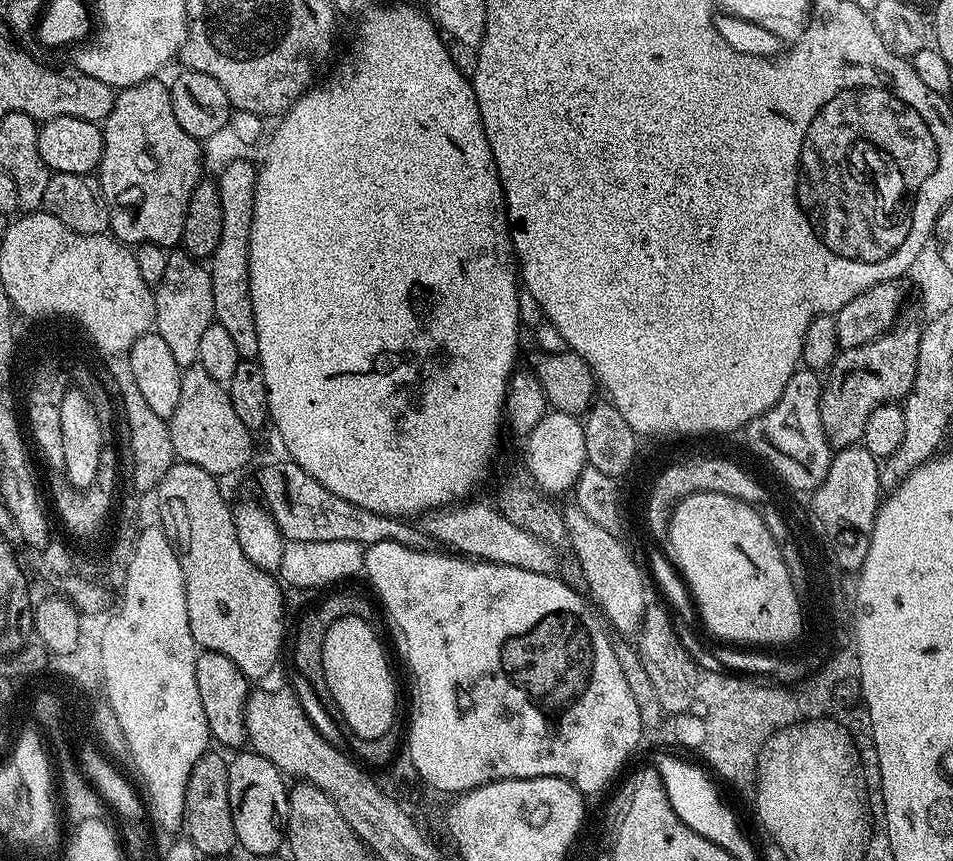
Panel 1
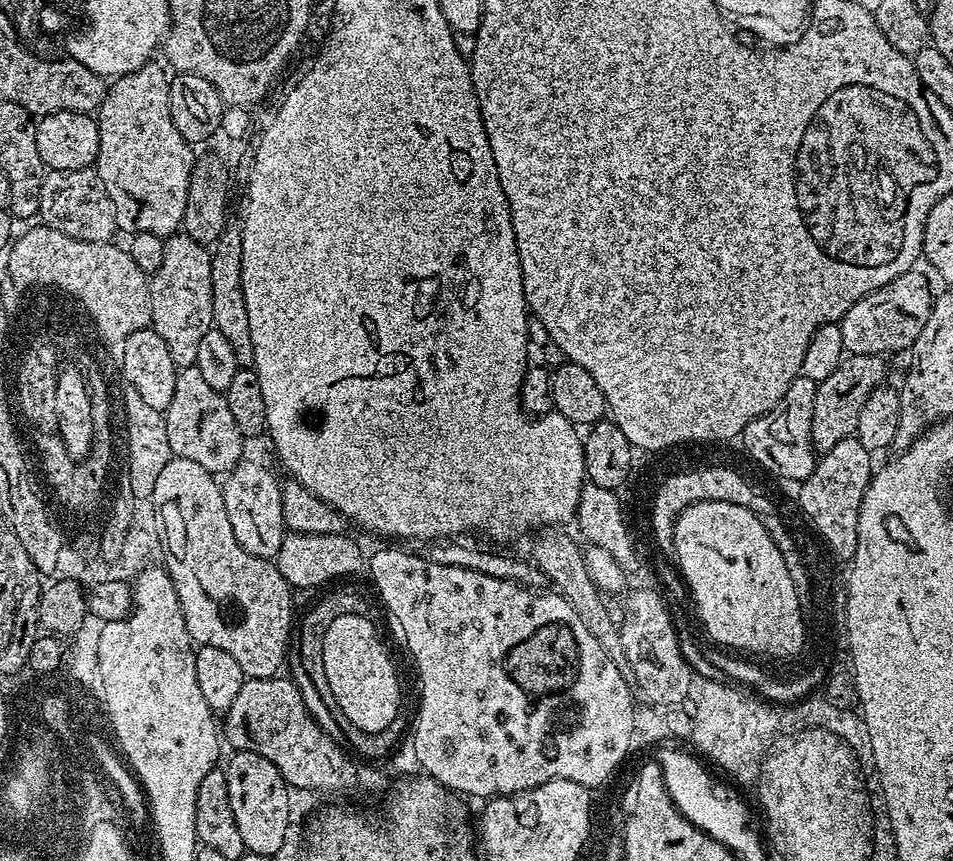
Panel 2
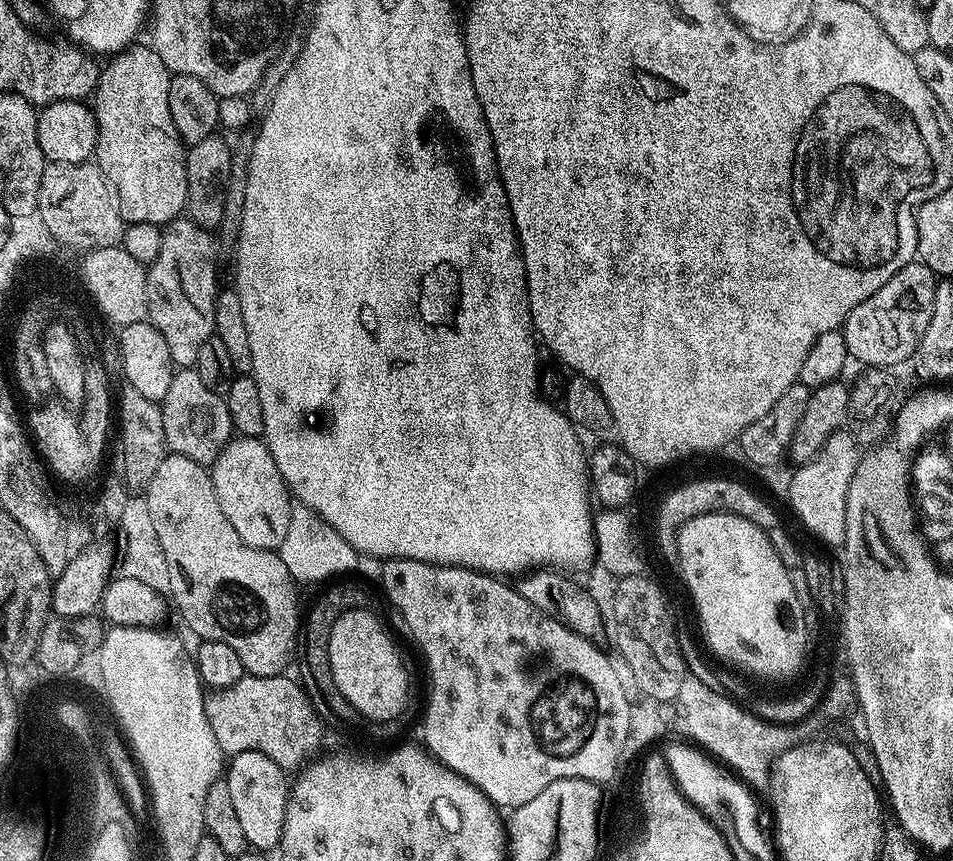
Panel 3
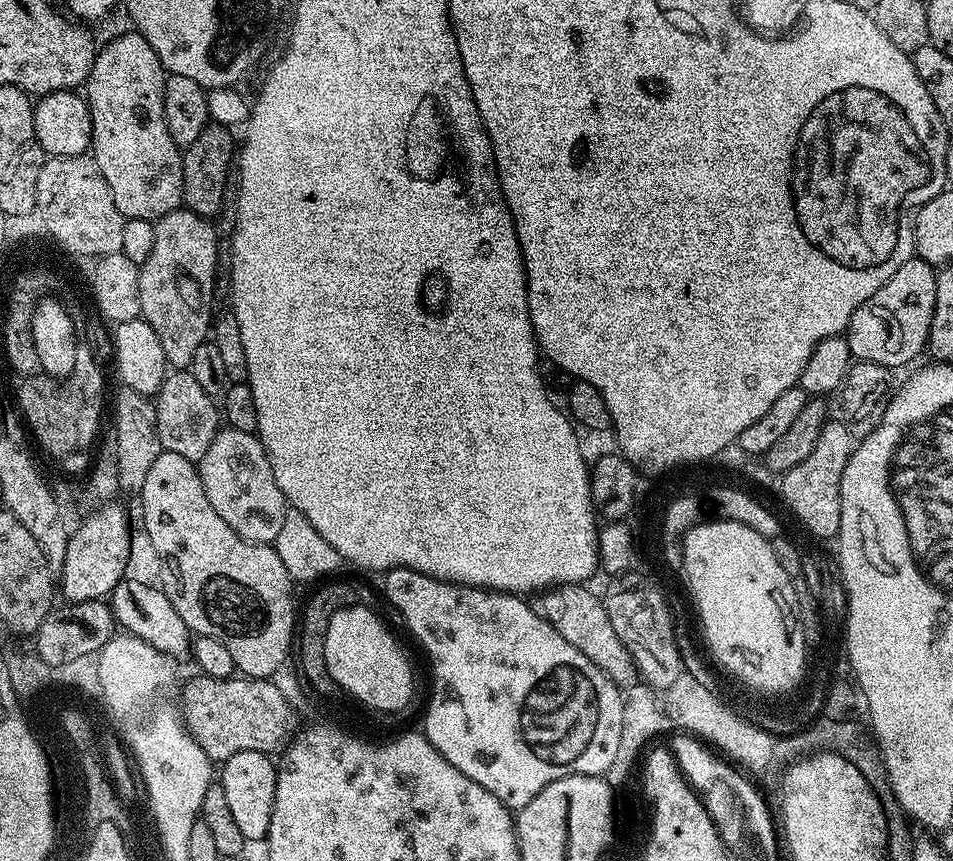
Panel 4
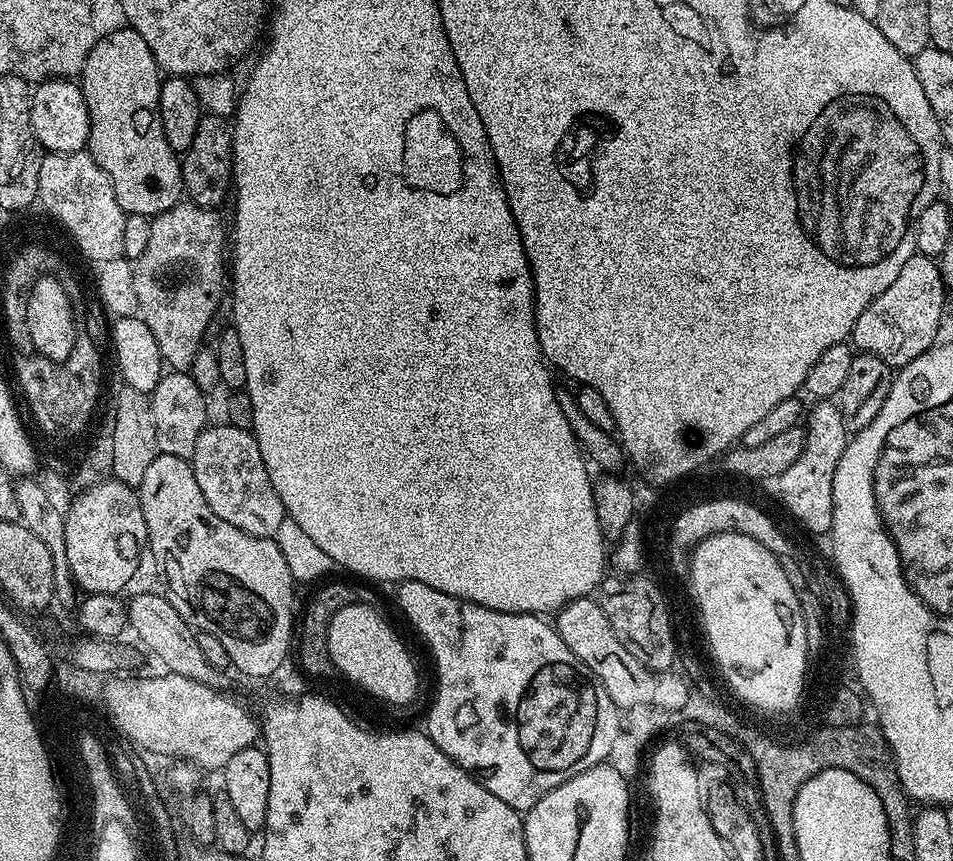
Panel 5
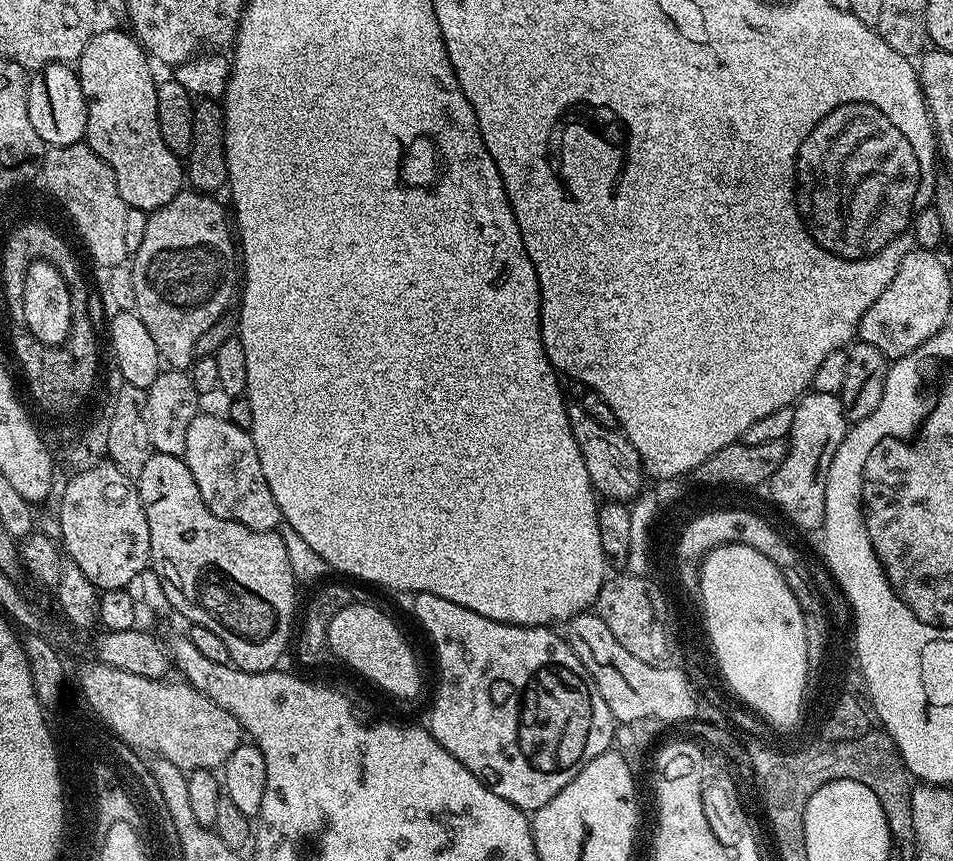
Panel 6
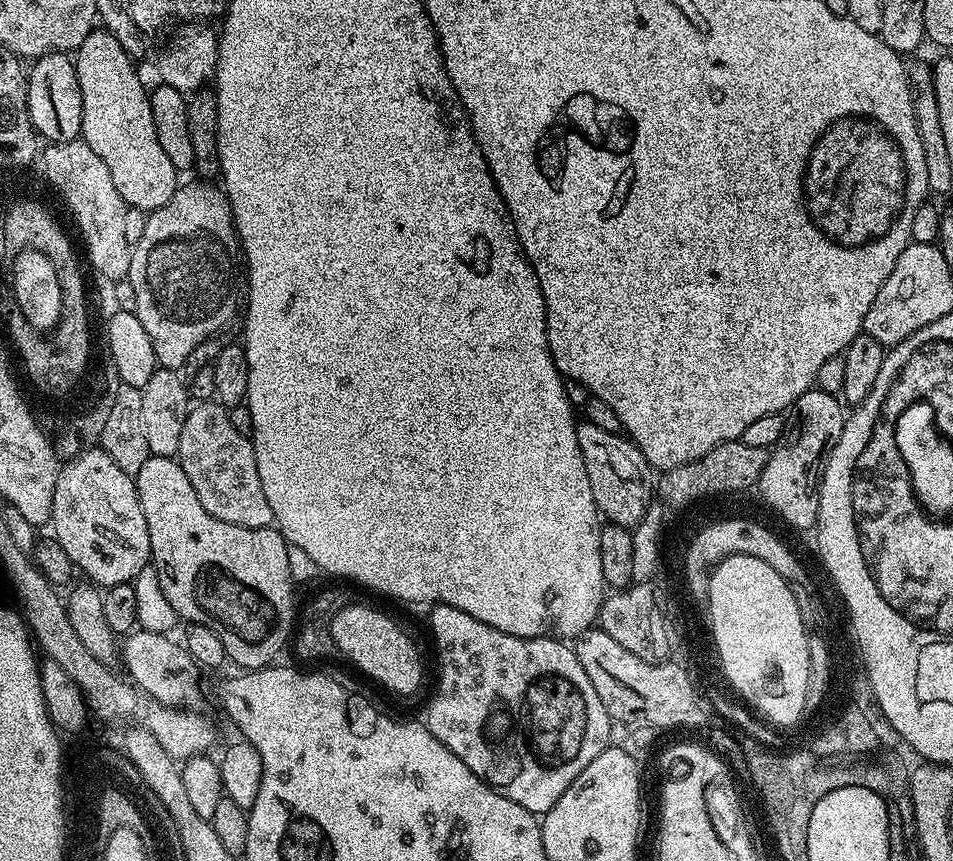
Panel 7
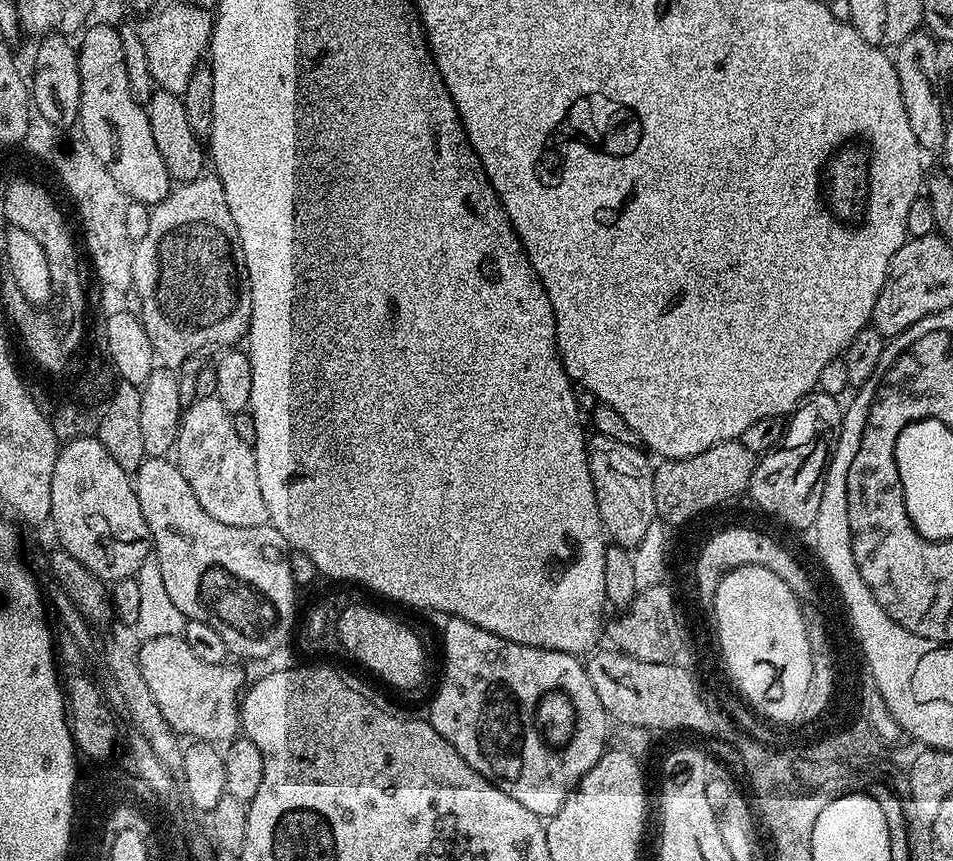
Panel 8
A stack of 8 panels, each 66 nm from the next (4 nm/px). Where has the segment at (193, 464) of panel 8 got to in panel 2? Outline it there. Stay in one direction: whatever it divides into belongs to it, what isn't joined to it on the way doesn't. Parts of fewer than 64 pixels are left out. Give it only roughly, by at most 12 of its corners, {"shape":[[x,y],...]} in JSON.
{"shape":[[241,462],[223,477],[238,546],[275,558],[286,535],[281,481]]}

